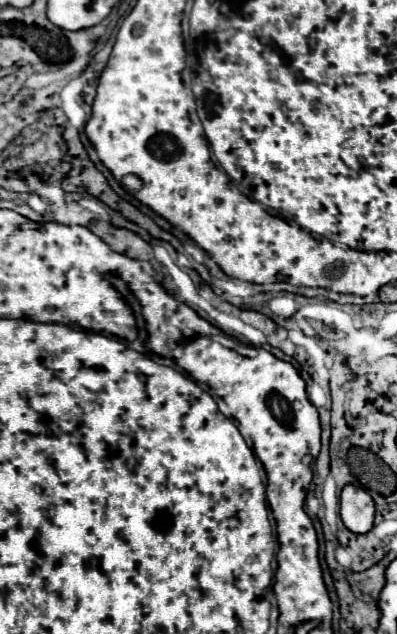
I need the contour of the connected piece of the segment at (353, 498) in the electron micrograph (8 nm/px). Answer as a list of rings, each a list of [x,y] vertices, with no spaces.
[[[348,483],[340,493],[340,517],[352,533],[366,533],[374,523],[374,501],[368,491]]]

